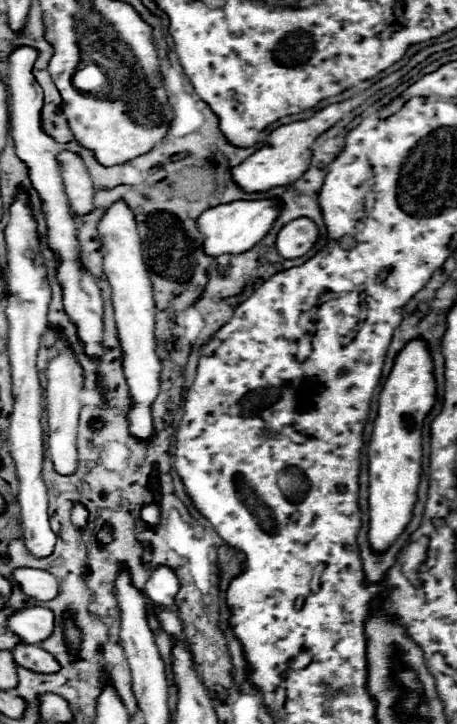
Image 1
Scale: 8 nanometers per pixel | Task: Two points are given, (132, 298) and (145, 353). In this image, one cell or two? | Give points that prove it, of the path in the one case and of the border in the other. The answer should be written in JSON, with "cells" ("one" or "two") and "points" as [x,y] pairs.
{"cells":"one","points":[[144,326]]}

